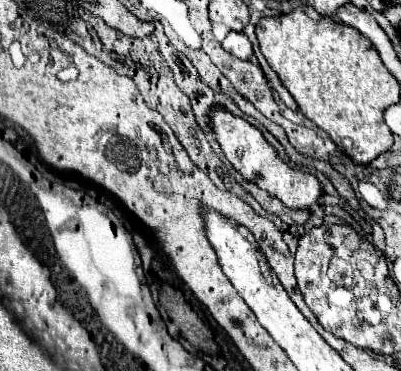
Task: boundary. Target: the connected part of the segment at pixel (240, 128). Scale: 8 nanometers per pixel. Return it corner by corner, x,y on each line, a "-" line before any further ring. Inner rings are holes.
219,107
213,111
211,121
213,121
213,133
217,137
217,143
223,149
223,155
235,167
235,171
241,173
247,181
255,183
259,189
277,197
287,209
307,209
319,199
321,185
317,177
303,171
295,171
285,161
281,161
273,145
269,145
267,139
261,135
261,131
253,127
247,119
235,117
229,111

